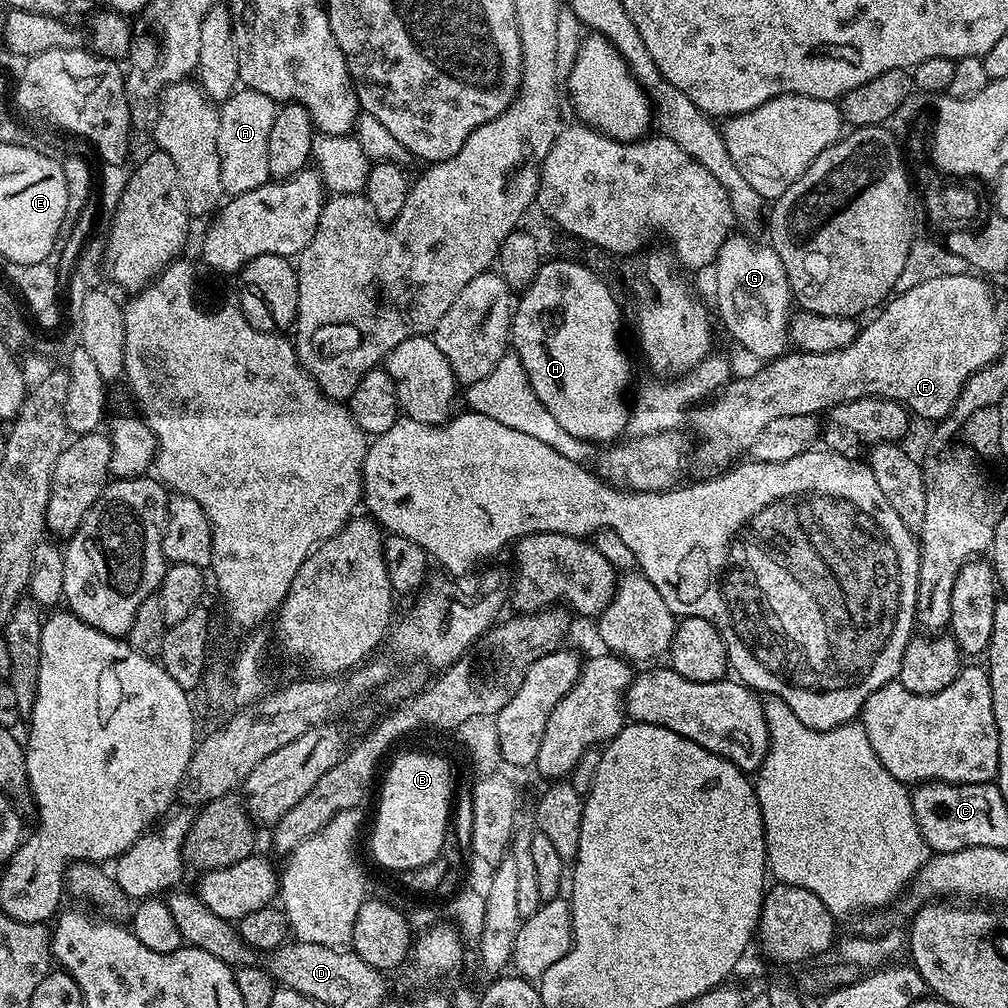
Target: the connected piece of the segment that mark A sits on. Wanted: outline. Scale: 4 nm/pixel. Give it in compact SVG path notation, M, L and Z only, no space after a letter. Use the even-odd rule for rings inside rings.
M245 87L233 92L230 99L219 105L218 158L222 170L222 186L229 197L269 183L270 161L266 158L266 149L277 107L277 101L266 94L258 94L258 90Z

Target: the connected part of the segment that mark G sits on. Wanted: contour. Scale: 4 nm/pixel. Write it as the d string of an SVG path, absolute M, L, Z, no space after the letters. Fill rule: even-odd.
M733 234L725 240L719 254L716 255L715 268L716 308L714 304L714 312L718 320L720 315L725 330L750 355L757 356L760 362L777 360L779 356L783 356L790 348L790 321L794 315L794 297L790 282L786 278L786 270L782 266L782 258L778 258L778 254L771 246L764 245L763 248L762 245L755 244L747 235Z

